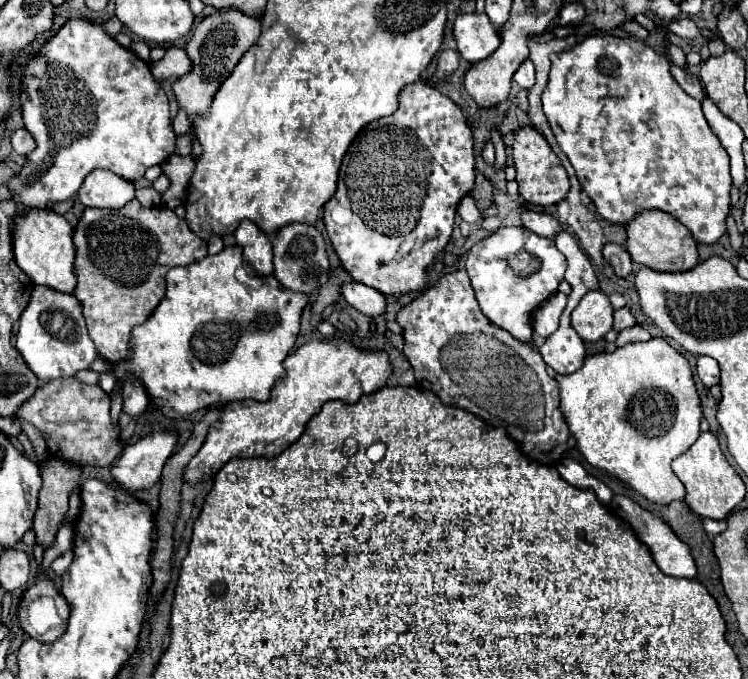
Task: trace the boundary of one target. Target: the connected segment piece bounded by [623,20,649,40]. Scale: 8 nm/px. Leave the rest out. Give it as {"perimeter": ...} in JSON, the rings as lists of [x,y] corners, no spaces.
{"perimeter":[[[627,20],[625,24],[623,24],[623,28],[631,34],[631,36],[635,36],[635,38],[641,38],[641,40],[645,40],[647,36],[649,36],[649,32],[641,26],[641,24],[637,24],[635,20]]]}

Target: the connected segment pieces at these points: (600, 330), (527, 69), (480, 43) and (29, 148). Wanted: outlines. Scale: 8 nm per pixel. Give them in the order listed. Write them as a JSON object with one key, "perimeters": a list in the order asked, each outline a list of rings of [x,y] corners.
{"perimeters":[[[[601,290],[589,292],[571,314],[573,328],[587,342],[597,342],[613,328],[613,306]]],[[[525,60],[519,70],[515,72],[515,82],[521,86],[521,88],[531,88],[535,84],[535,68],[533,68],[533,62],[531,60]]],[[[459,14],[453,24],[457,52],[467,62],[479,62],[499,46],[499,32],[485,14]]],[[[25,128],[13,132],[13,136],[11,136],[11,144],[13,144],[13,150],[15,150],[17,154],[21,154],[21,156],[31,154],[31,152],[35,150],[35,146],[37,146],[35,138],[33,138]]]]}

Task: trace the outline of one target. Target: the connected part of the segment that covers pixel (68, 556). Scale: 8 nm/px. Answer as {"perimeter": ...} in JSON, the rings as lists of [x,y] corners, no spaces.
{"perimeter":[[[67,550],[67,552],[63,552],[61,556],[57,556],[55,560],[53,560],[53,564],[51,564],[51,568],[53,568],[53,572],[55,574],[63,574],[67,568],[69,568],[69,564],[73,562],[73,552],[71,550]]]}

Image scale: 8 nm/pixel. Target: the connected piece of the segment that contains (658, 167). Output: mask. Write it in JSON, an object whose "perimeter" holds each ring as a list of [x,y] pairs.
{"perimeter":[[[589,36],[575,48],[551,56],[549,82],[543,90],[543,112],[557,144],[573,164],[583,190],[591,196],[605,220],[625,224],[639,210],[659,208],[679,218],[697,242],[713,244],[725,234],[725,218],[731,210],[727,152],[707,126],[701,102],[677,84],[663,54],[639,44],[631,36]]]}

